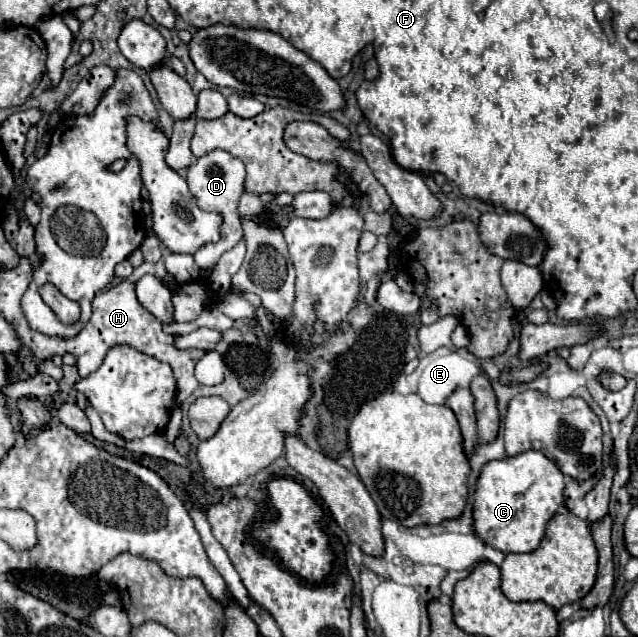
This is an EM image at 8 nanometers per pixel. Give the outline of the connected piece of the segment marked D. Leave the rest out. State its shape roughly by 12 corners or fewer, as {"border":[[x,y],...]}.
{"border":[[213,149],[187,167],[189,191],[223,215],[221,241],[197,251],[209,269],[243,237],[245,165]]}

